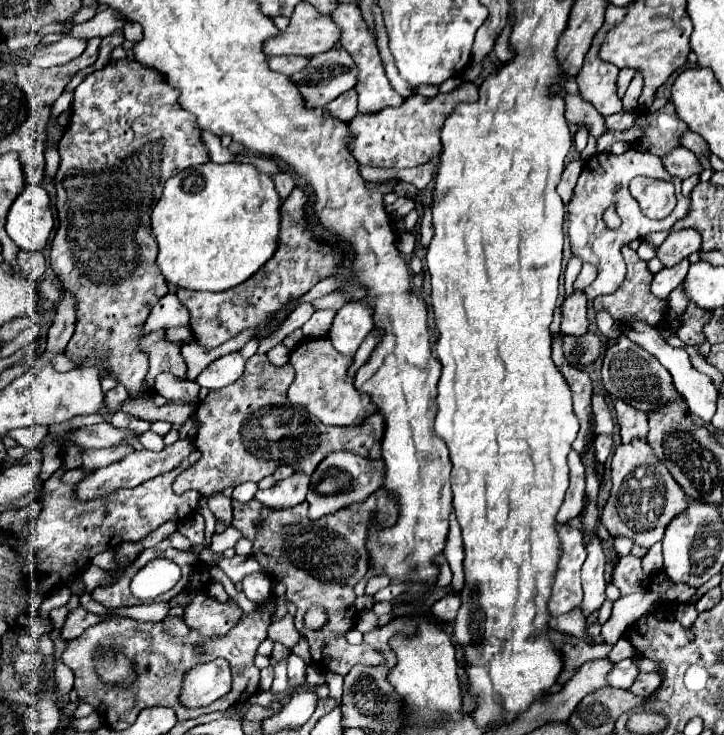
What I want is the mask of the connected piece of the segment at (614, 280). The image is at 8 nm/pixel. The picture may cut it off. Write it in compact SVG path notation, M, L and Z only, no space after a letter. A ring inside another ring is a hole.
M628 150L620 156L616 154L594 154L586 164L584 170L576 182L572 200L568 204L568 236L570 236L570 246L572 246L572 254L582 258L582 262L590 262L598 268L598 278L596 282L592 282L584 294L588 296L588 300L594 300L600 294L612 294L614 290L618 290L618 286L624 282L626 278L626 264L622 262L622 254L620 248L622 244L628 244L636 238L644 238L652 232L660 232L660 230L670 230L672 224L676 220L680 220L682 216L686 216L688 212L688 204L690 198L684 198L680 194L680 180L670 176L662 164L662 160L658 156L652 154L644 154L638 150ZM636 176L650 176L650 178L662 178L662 180L670 180L676 186L676 208L672 210L670 216L666 216L664 220L650 220L642 214L638 202L632 198L630 190L628 190L628 182ZM616 184L620 184L622 188L616 192ZM616 204L616 212L622 218L622 226L618 230L610 230L604 226L602 222L602 210L606 210L608 206Z

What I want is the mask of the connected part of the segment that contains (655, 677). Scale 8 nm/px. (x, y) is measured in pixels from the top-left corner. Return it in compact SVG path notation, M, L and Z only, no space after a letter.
M648 672L640 674L638 680L630 686L630 692L636 692L636 696L652 696L662 684L662 674L658 672Z

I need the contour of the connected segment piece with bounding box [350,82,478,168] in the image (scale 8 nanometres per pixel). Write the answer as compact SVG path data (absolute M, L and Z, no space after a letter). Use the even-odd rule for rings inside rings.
M462 82L448 94L438 94L436 98L424 98L412 94L400 106L388 106L382 112L358 114L350 120L350 130L354 132L352 156L360 166L380 166L380 168L412 168L430 162L440 152L440 130L446 116L452 112L456 102L478 100L478 86L474 82Z

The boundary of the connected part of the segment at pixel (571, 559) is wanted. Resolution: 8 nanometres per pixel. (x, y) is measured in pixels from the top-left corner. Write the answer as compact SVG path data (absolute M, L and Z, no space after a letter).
M564 524L558 528L564 554L558 562L556 582L550 598L552 616L560 616L570 612L582 602L582 586L580 586L580 568L586 560L586 550L582 544L580 530L568 530Z

